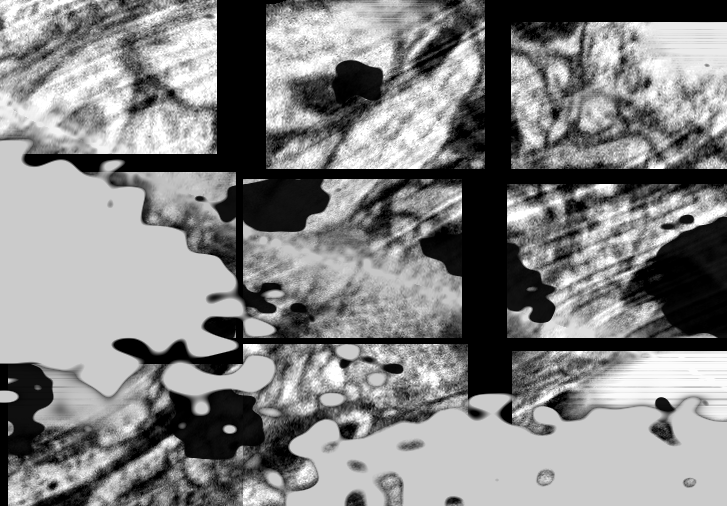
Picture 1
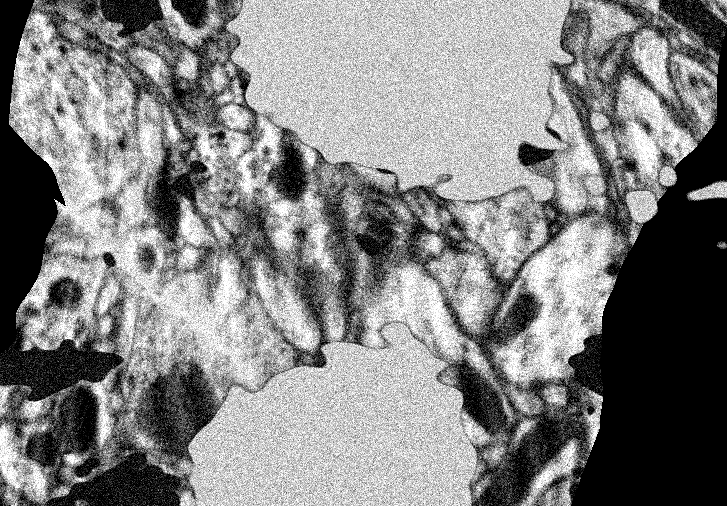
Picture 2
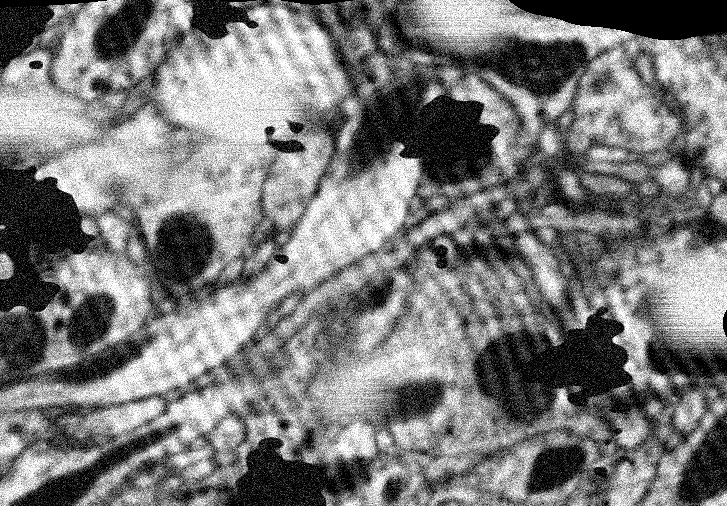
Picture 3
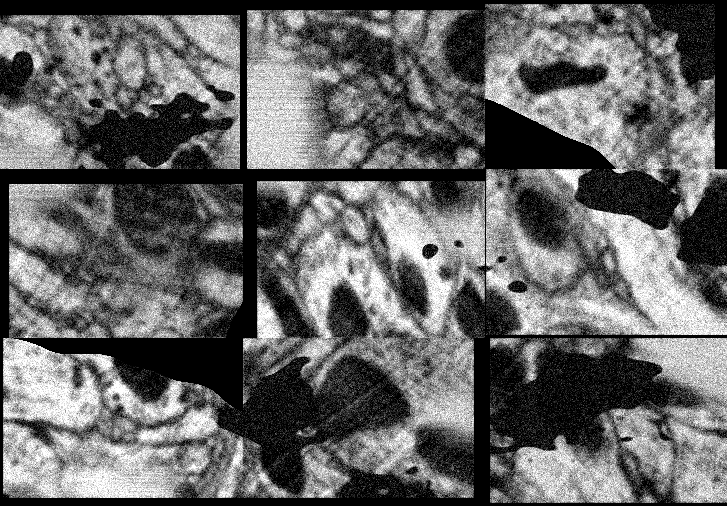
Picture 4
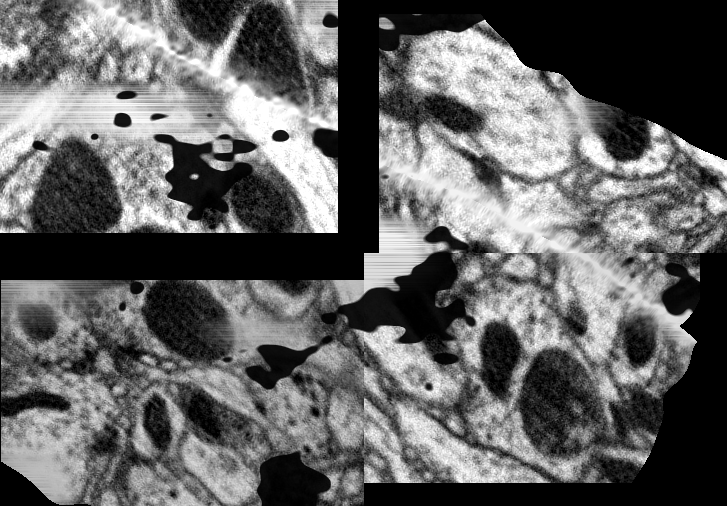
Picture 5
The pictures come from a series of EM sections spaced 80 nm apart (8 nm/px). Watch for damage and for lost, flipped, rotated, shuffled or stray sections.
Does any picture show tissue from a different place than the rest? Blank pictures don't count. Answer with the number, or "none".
none

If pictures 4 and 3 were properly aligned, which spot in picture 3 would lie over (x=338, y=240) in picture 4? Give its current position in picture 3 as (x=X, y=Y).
(x=107, y=258)

